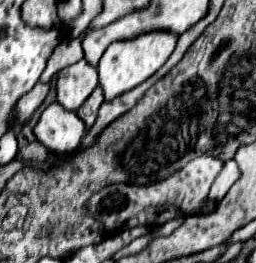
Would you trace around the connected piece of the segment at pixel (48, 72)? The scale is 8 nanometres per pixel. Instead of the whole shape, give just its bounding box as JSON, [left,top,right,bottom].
[40,36,84,82]

